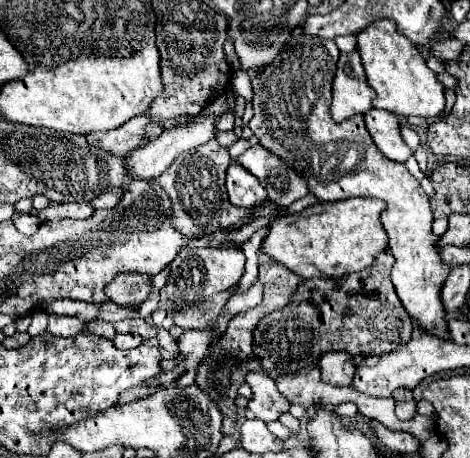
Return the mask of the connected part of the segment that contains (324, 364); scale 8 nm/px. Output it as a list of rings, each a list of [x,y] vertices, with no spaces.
[[[327,352],[321,356],[317,368],[321,372],[321,380],[333,386],[349,386],[355,372],[353,358],[345,352]]]

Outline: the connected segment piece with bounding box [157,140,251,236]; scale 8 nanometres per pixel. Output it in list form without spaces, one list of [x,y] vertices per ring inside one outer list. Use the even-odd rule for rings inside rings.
[[[209,140],[203,146],[197,146],[185,154],[181,154],[159,178],[157,184],[161,184],[175,210],[173,224],[181,228],[189,236],[199,236],[199,234],[211,234],[215,230],[227,228],[229,224],[235,224],[237,220],[243,220],[249,216],[249,208],[237,208],[229,202],[227,198],[227,188],[225,188],[225,170],[231,164],[231,156],[227,148],[221,148],[215,140]]]

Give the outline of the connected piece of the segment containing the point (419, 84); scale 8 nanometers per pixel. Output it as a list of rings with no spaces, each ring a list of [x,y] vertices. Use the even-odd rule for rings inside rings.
[[[377,20],[377,24],[361,30],[357,34],[357,48],[363,58],[367,80],[377,92],[377,98],[373,100],[375,108],[389,110],[401,118],[435,118],[445,110],[445,86],[437,80],[437,74],[429,70],[427,60],[417,46],[397,32],[391,20]]]

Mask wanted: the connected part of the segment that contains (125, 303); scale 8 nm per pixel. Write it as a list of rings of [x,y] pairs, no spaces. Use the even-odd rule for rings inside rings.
[[[117,276],[117,280],[113,280],[113,284],[109,284],[107,288],[107,296],[123,308],[133,308],[133,304],[145,302],[151,288],[151,282],[143,276]]]

